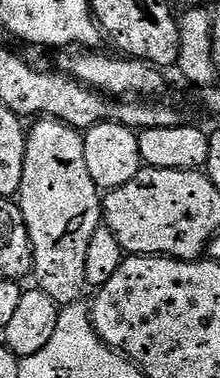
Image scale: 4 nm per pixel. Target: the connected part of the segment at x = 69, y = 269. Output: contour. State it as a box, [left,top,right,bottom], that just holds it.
[16,118,103,305]

